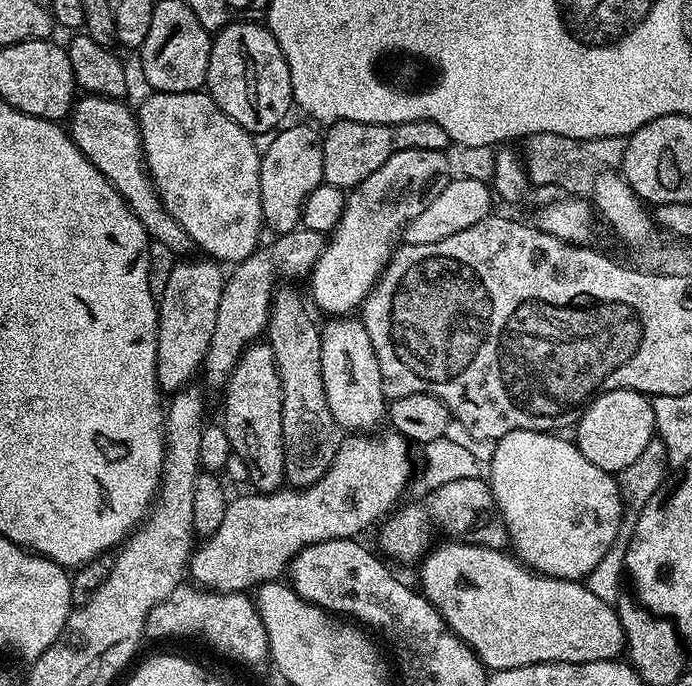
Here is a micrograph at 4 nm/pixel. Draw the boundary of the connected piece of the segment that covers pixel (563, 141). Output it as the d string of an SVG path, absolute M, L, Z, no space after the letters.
M534 134L523 141L522 155L529 181L533 185L557 184L568 191L565 193L584 198L591 193L600 172L615 169L623 161L627 145L627 139L622 136L601 140L575 140L558 134Z

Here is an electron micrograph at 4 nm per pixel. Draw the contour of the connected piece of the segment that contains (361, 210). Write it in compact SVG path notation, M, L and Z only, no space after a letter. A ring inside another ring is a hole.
M411 148L398 151L393 157L374 170L370 177L364 179L358 187L351 189L345 201L344 212L338 226L325 243L324 252L312 268L308 278L312 290L313 303L328 316L346 316L354 308L359 309L368 297L369 290L376 284L378 277L384 272L389 258L395 251L399 236L405 225L422 214L438 194L442 194L452 179L448 154L443 151Z

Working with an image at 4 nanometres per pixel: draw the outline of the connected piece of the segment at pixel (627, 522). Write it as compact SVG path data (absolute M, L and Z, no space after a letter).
M653 438L646 446L646 450L642 450L642 454L638 454L638 458L634 458L634 462L630 462L630 466L626 466L618 474L620 499L624 502L624 516L620 520L620 533L616 536L616 543L610 546L610 550L606 550L606 558L602 558L602 562L598 562L598 566L594 566L594 570L590 570L590 574L586 577L590 594L602 598L602 602L610 605L617 603L616 599L620 596L620 579L625 579L626 576L624 559L628 541L632 538L632 531L638 522L640 512L653 503L652 495L659 490L668 468L670 469L670 461L666 446L659 438Z

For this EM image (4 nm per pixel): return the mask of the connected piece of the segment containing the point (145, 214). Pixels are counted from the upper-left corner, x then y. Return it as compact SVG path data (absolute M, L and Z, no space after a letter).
M81 95L73 103L70 113L70 121L72 120L70 135L72 140L78 146L78 150L82 150L82 154L86 159L116 187L120 197L128 203L128 209L136 215L138 222L142 222L142 226L148 231L149 237L155 243L157 240L162 247L169 248L176 255L176 258L191 257L194 252L194 245L190 234L186 234L186 230L182 230L182 226L178 226L174 214L170 214L170 210L166 210L166 206L160 197L160 191L157 190L152 175L148 172L148 165L144 162L144 143L140 140L140 125L137 113L133 109L131 112L124 103L123 99L111 100L105 96Z

